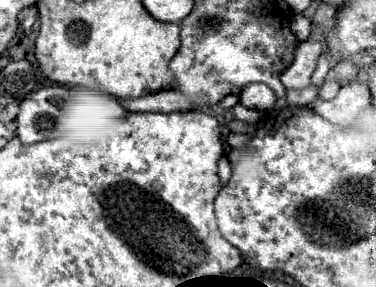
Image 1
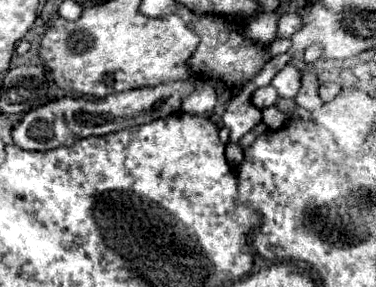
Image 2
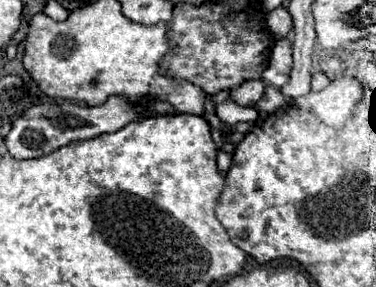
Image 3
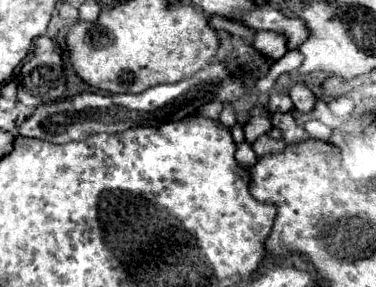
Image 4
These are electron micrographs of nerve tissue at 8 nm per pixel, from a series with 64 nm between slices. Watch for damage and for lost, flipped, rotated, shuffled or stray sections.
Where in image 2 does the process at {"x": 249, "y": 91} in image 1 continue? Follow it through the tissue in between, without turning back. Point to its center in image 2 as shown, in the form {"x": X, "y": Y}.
{"x": 267, "y": 96}

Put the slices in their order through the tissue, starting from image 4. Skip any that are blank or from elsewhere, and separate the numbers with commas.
4, 2, 3, 1

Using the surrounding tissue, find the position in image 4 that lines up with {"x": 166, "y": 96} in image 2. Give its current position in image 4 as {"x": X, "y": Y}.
{"x": 179, "y": 98}

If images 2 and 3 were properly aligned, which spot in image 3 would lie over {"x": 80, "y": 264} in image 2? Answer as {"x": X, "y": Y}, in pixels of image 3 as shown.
{"x": 77, "y": 268}

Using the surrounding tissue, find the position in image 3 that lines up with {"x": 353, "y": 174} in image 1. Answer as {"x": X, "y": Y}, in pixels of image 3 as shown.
{"x": 347, "y": 161}

